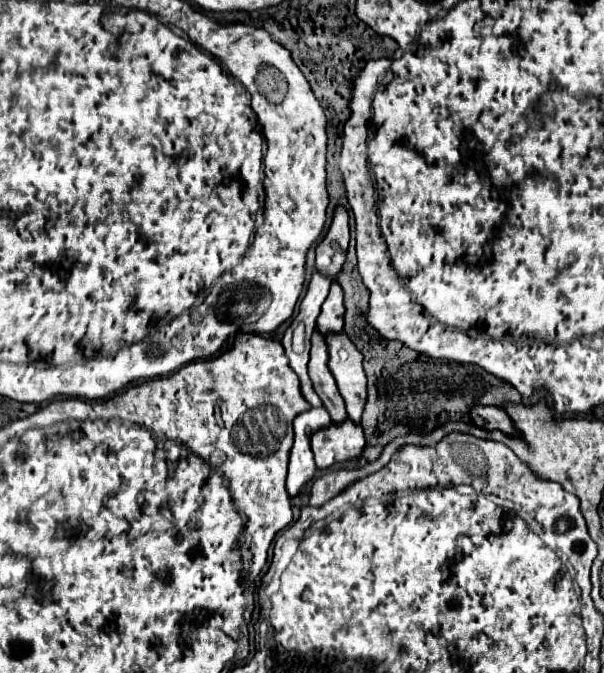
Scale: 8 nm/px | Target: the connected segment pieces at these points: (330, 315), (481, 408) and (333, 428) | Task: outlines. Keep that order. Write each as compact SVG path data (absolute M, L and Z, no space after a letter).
M337 281L331 283L331 291L321 307L319 319L317 319L317 329L325 335L329 331L341 331L343 329L343 315L345 315L345 305L343 305L343 289L339 287Z
M473 405L469 409L469 417L477 427L485 427L485 429L499 429L511 435L517 435L511 419L505 415L503 409L493 407L493 405Z
M349 417L343 423L331 423L329 427L315 431L311 437L311 449L315 453L315 463L319 469L325 469L335 461L359 457L363 445L363 429Z

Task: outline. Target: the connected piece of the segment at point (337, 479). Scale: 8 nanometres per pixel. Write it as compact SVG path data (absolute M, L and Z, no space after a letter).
M395 437L391 443L385 445L383 453L379 459L363 465L363 467L357 467L357 469L337 469L337 471L329 471L329 473L323 473L321 477L317 477L313 481L313 487L311 487L311 505L313 507L321 507L323 503L327 503L331 497L335 497L339 491L343 491L345 487L349 487L353 481L365 477L365 475L371 475L375 471L379 471L393 455L393 451L397 451L397 447L409 443L405 437Z

